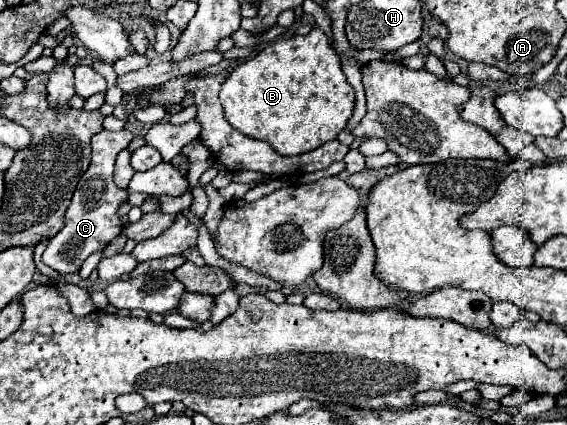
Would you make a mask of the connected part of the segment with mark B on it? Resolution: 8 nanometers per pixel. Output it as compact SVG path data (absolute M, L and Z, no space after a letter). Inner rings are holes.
M315 25L309 35L279 39L253 59L237 65L221 85L219 101L229 125L243 135L269 143L279 155L301 155L321 147L331 139L337 139L353 113L355 91L341 71L341 61L329 43L329 37L321 27Z

